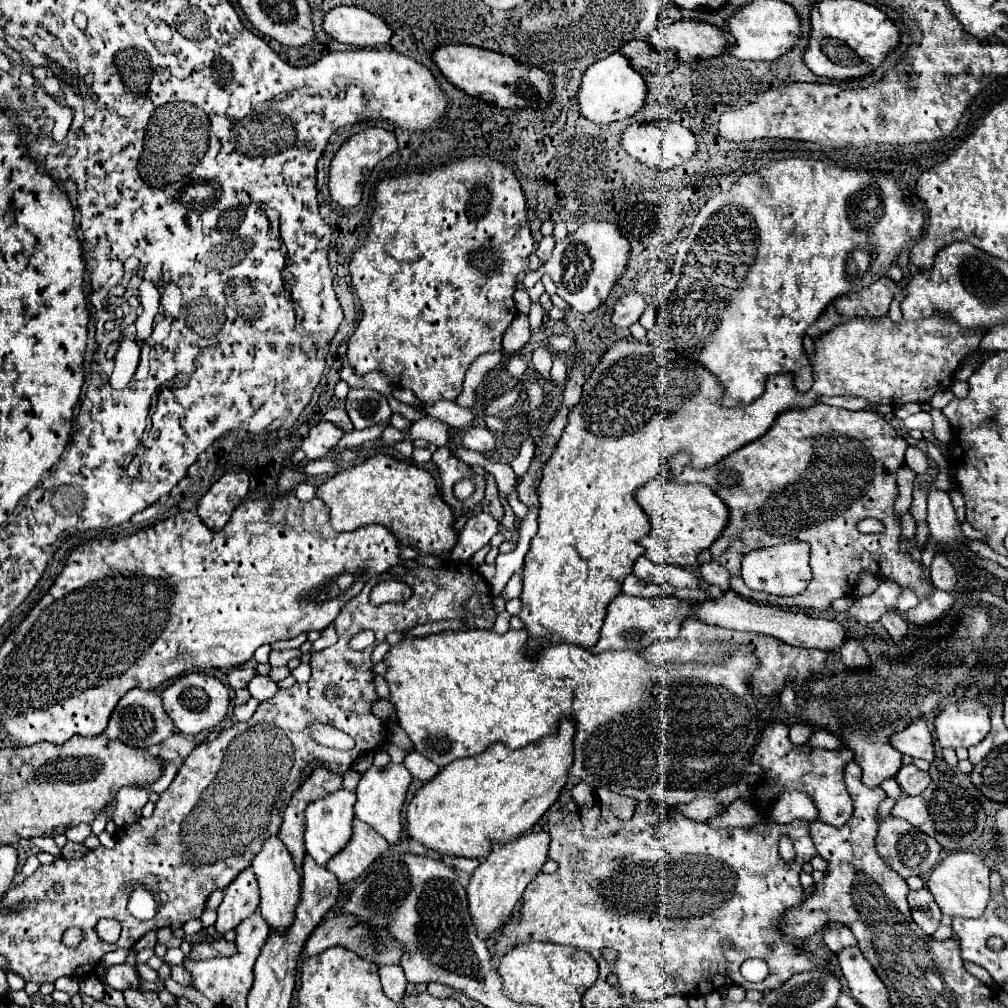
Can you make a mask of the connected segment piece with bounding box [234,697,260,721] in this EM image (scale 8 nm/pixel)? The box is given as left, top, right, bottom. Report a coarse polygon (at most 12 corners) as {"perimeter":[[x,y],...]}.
{"perimeter":[[252,697],[248,703],[234,707],[236,721],[248,721],[260,701]]}

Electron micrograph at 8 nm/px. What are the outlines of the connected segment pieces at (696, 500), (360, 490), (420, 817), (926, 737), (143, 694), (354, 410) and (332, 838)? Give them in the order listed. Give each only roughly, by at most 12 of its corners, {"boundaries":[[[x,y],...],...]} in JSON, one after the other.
{"boundaries":[[[652,479],[634,497],[658,565],[696,565],[726,525],[706,485]],[[386,455],[316,495],[336,531],[384,525],[428,555],[458,543],[434,477]],[[574,721],[450,763],[408,805],[410,837],[484,859],[556,803]],[[918,719],[890,737],[904,755],[934,761],[928,725]],[[156,691],[120,699],[104,735],[144,749],[176,733]],[[350,389],[354,429],[388,425],[392,409],[378,391]],[[356,793],[306,809],[306,851],[320,865],[352,837]]]}

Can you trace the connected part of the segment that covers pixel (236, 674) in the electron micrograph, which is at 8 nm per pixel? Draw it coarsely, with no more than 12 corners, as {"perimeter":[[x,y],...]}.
{"perimeter":[[234,667],[228,683],[234,689],[248,687],[256,667]]}

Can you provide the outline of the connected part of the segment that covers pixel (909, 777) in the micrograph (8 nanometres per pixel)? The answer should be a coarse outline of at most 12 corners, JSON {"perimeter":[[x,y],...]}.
{"perimeter":[[902,765],[896,781],[906,795],[920,795],[930,775]]}

